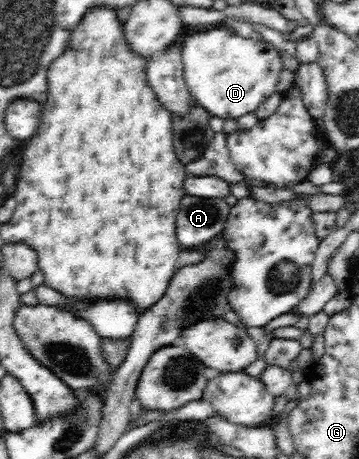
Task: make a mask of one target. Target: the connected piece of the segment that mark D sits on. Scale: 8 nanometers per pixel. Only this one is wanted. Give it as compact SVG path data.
M226 28L188 32L181 44L184 74L189 94L211 116L240 118L255 110L276 93L280 72L284 70L278 50L258 36L243 38Z

